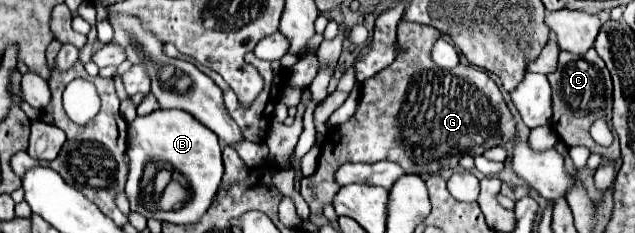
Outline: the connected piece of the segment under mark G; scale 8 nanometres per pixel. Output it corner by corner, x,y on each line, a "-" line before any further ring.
399,20
397,24
397,40
403,46
401,54
395,62
383,68
377,76
365,80
361,84
361,100
355,116
339,128
331,128
321,144
319,166
311,177
304,177
300,194
311,208
311,214
321,216
323,206
332,204
333,196
339,192
339,184
335,180
335,172
341,164
347,162
363,162
375,164
381,160
397,162
405,168
407,174
435,174
441,170
451,170
459,164
459,160
469,154
477,156
489,148
505,146
509,140
517,138
515,120
507,108
507,102
501,94
501,88
487,76
487,72
477,70
475,66
457,66
453,70
443,70
431,60
431,46
439,38
439,32
433,26
415,24
409,20

